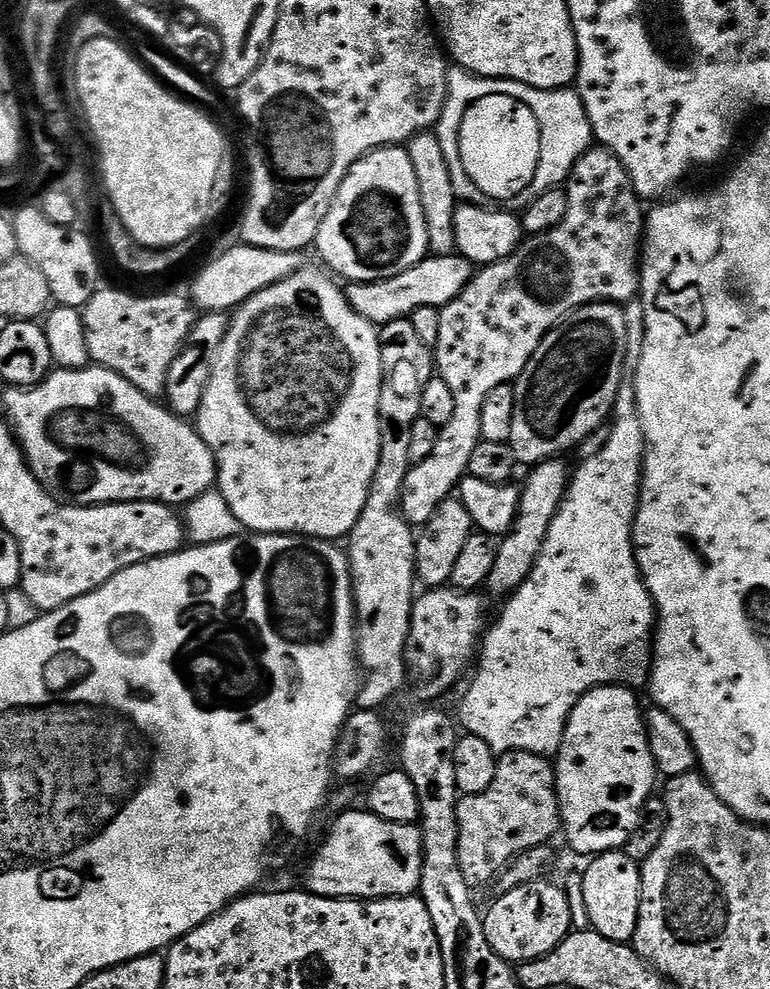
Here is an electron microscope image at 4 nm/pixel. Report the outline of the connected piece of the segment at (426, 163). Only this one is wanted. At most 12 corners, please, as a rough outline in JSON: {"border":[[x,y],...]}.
{"border":[[435,131],[406,147],[426,214],[428,251],[456,252],[456,184]]}

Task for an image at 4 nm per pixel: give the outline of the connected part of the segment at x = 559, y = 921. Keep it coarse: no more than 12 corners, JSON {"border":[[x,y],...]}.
{"border":[[551,879],[497,895],[486,942],[513,966],[573,931],[572,904]]}

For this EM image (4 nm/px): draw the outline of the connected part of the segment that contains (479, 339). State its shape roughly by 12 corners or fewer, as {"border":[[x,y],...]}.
{"border":[[615,154],[568,213],[440,309],[454,418],[408,470],[430,522],[481,441],[486,394],[587,304],[637,299],[646,208]]}

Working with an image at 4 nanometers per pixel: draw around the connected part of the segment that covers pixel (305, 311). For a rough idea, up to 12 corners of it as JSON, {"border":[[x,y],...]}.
{"border":[[305,266],[235,309],[196,431],[252,534],[333,542],[377,325]]}

